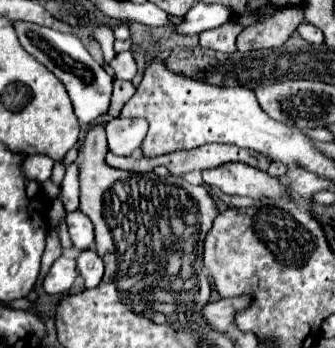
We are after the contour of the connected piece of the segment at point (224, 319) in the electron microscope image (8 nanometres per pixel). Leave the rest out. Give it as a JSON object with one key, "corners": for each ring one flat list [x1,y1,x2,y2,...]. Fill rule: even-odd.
{"corners":[[241,296,229,298,229,300,219,300,219,302,207,304,203,310,203,316,215,330,227,332,233,326,235,316,237,316,237,312,241,312,243,306,245,306,245,302,241,300]]}

